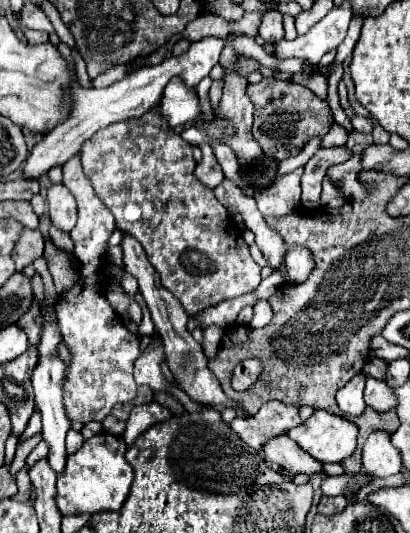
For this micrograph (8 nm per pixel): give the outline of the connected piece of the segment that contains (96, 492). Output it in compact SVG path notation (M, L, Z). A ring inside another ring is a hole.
M100 433L92 439L84 441L84 445L68 457L66 467L58 473L56 481L56 505L60 513L66 515L82 515L82 513L100 513L100 511L118 511L128 497L132 483L132 467L124 459L126 443L120 435Z

